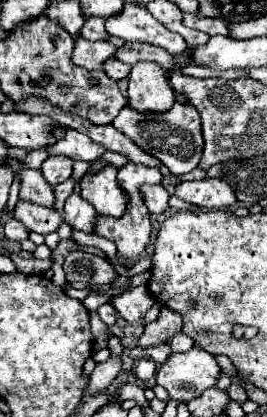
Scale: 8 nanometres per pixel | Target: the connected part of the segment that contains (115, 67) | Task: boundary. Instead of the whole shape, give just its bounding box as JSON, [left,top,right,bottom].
[104,58,132,80]

